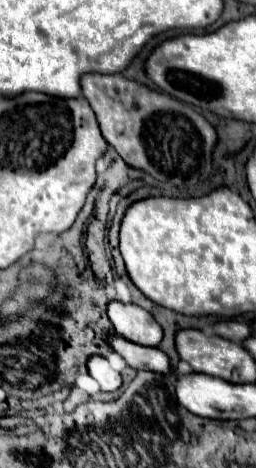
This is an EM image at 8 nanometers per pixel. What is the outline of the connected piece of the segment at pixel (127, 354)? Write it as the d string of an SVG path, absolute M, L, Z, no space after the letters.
M115 336L109 340L111 348L121 354L125 358L125 362L135 368L135 370L151 370L151 372L161 372L161 374L169 374L171 372L171 362L169 356L159 350L159 348L147 348L147 346L139 346L133 342L127 342L121 336Z

